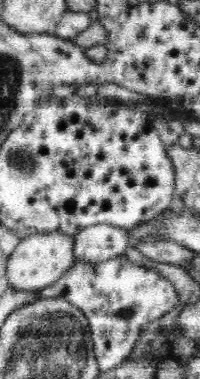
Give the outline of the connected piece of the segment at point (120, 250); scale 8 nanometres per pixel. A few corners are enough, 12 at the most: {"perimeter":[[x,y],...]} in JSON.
{"perimeter":[[84,228],[74,237],[74,261],[95,264],[124,256],[126,228]]}

